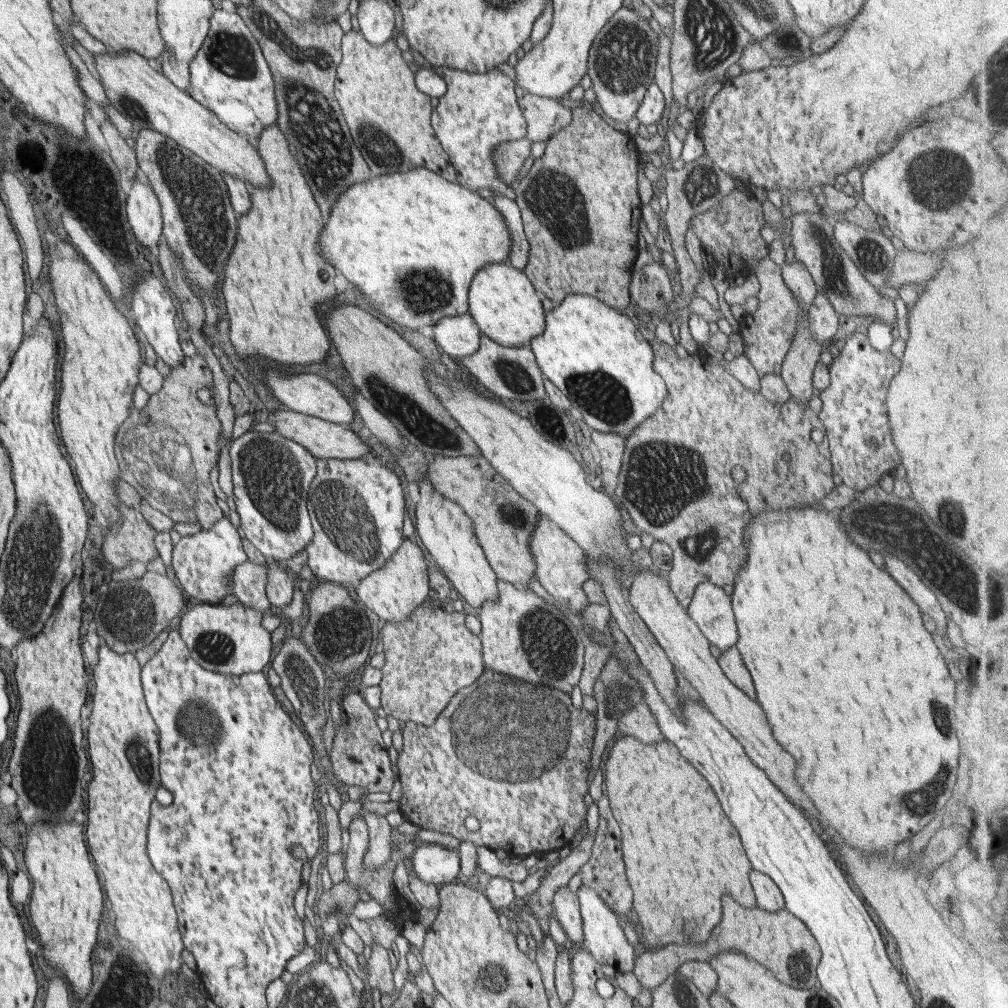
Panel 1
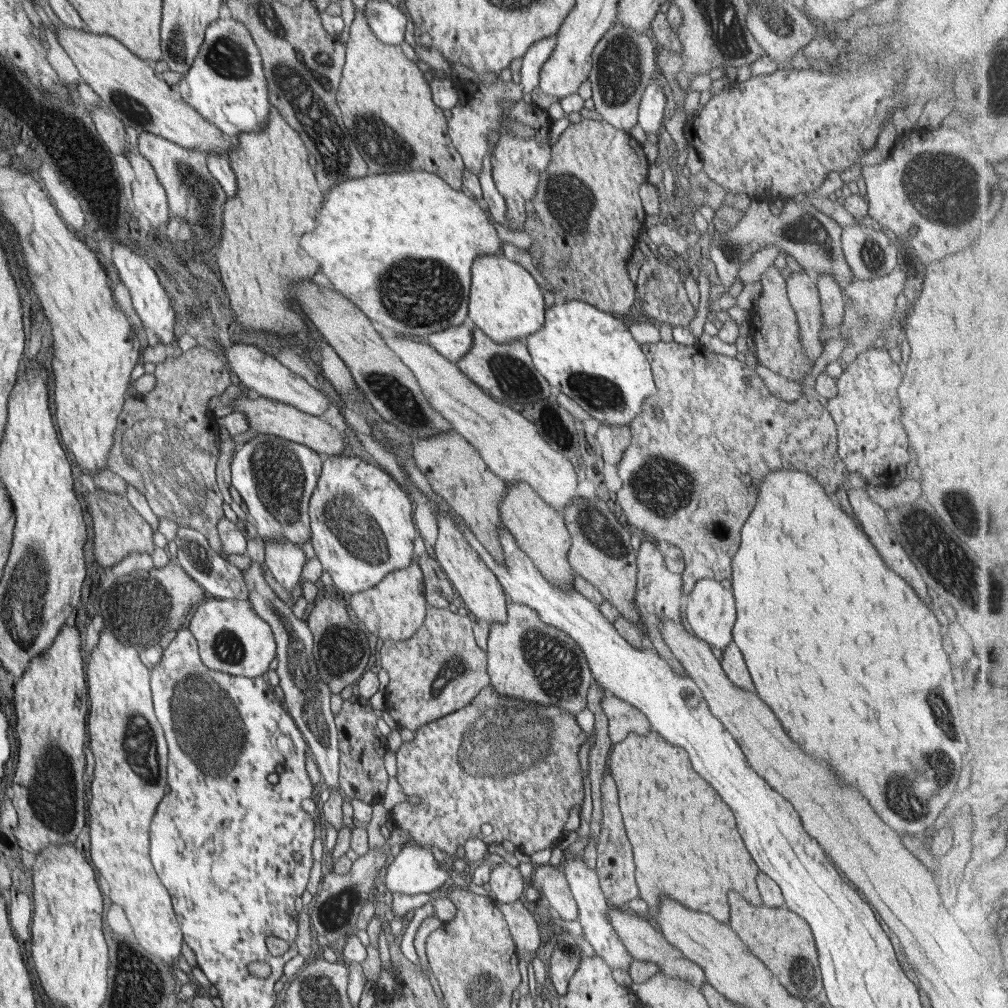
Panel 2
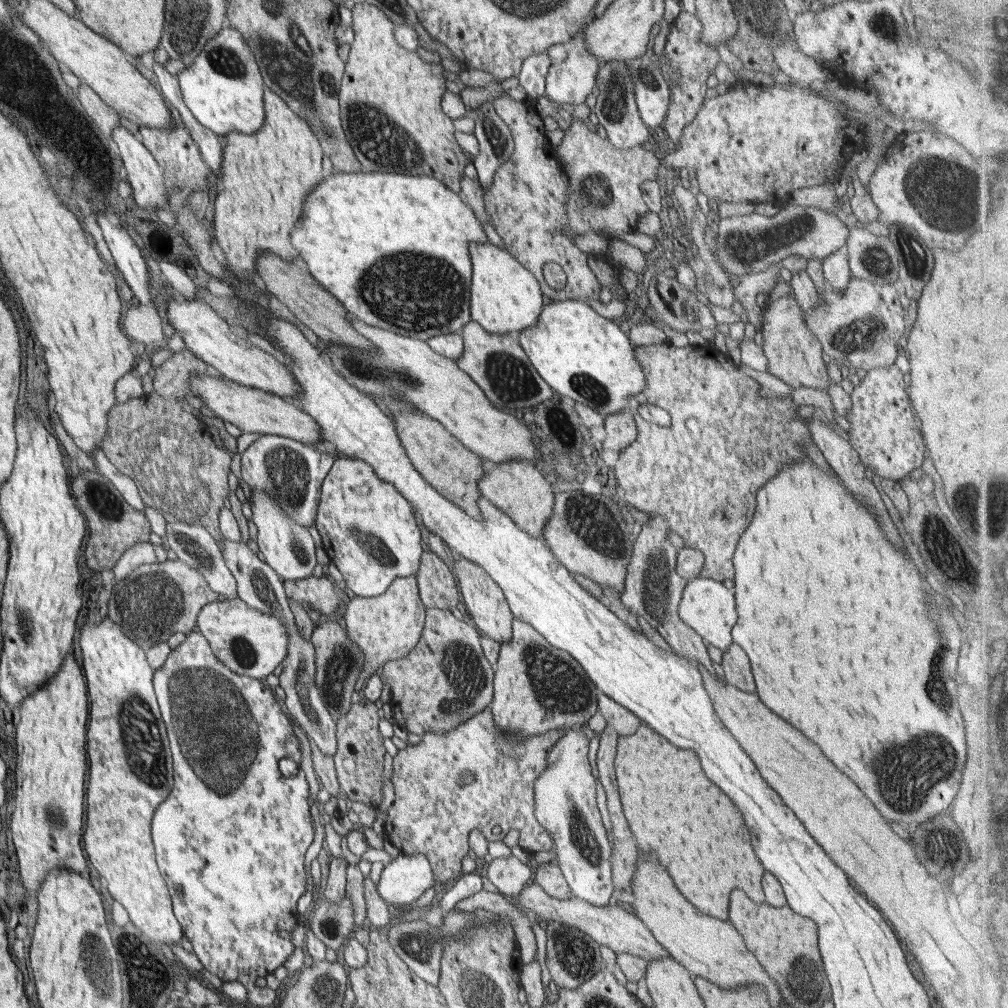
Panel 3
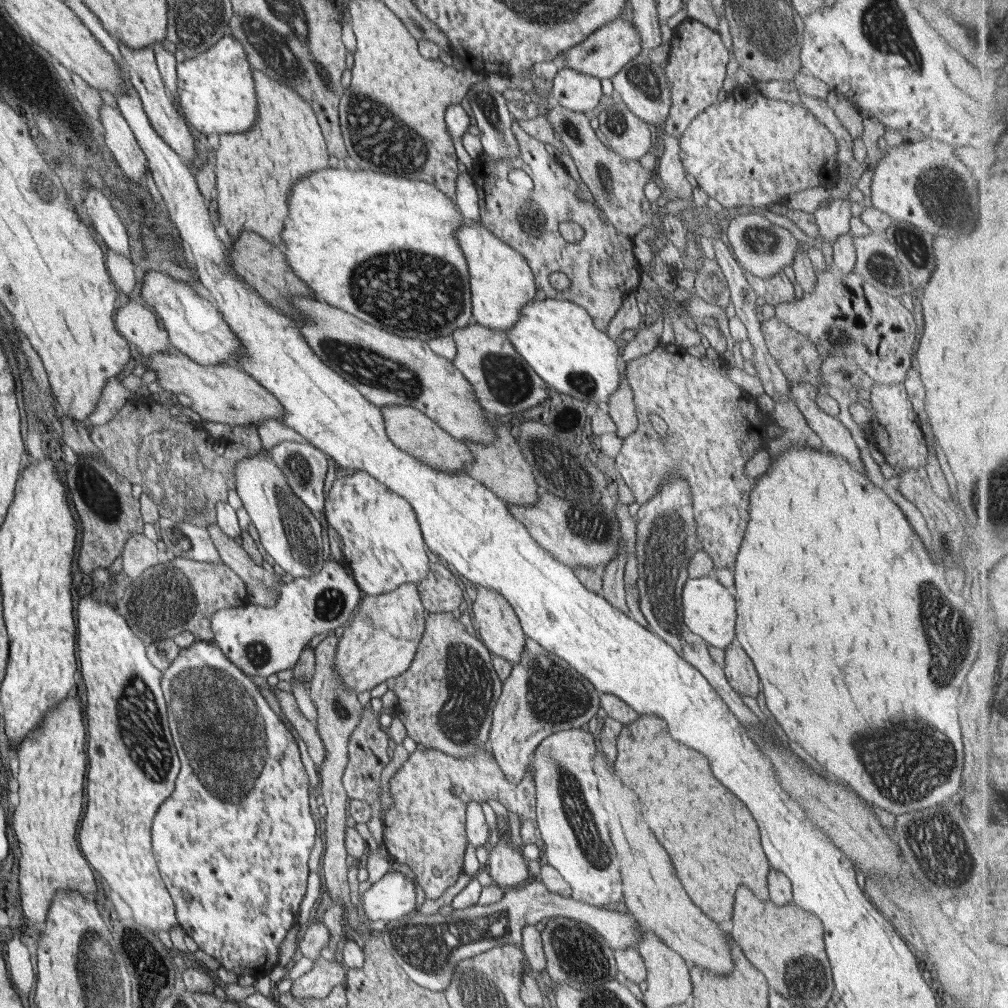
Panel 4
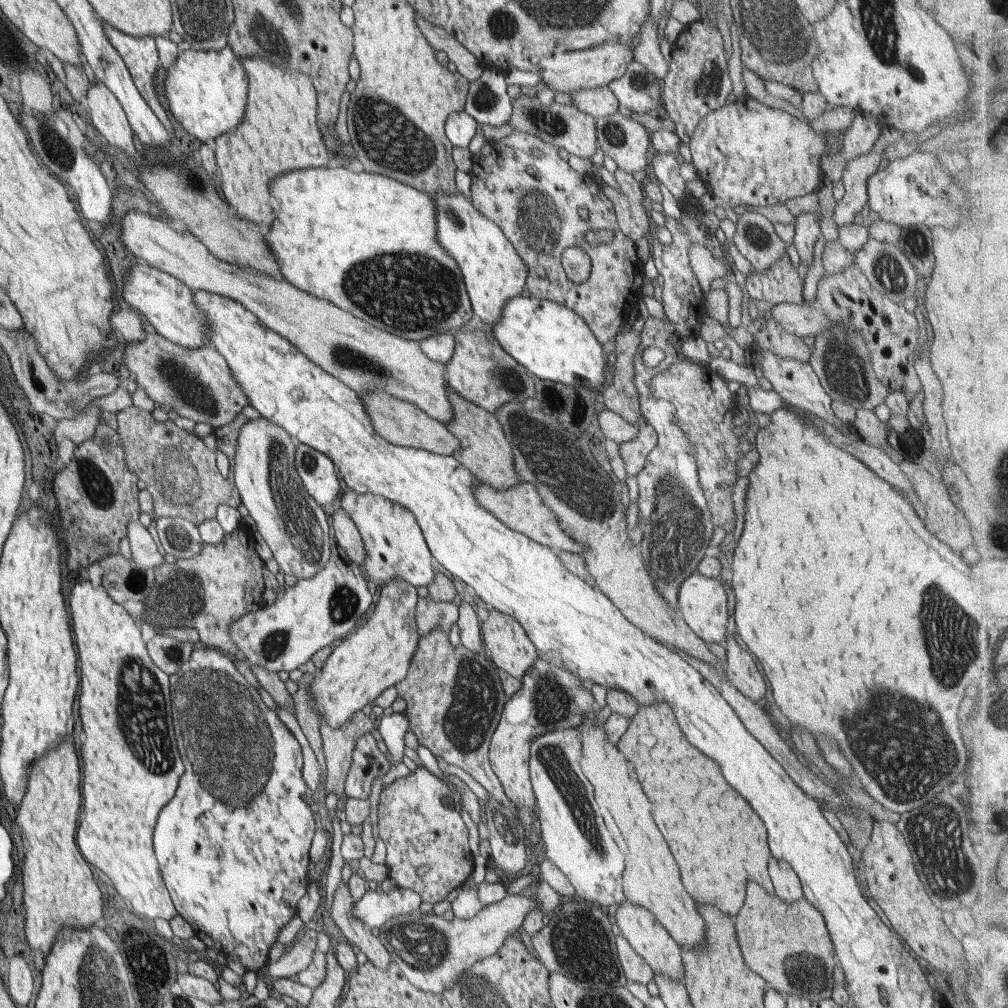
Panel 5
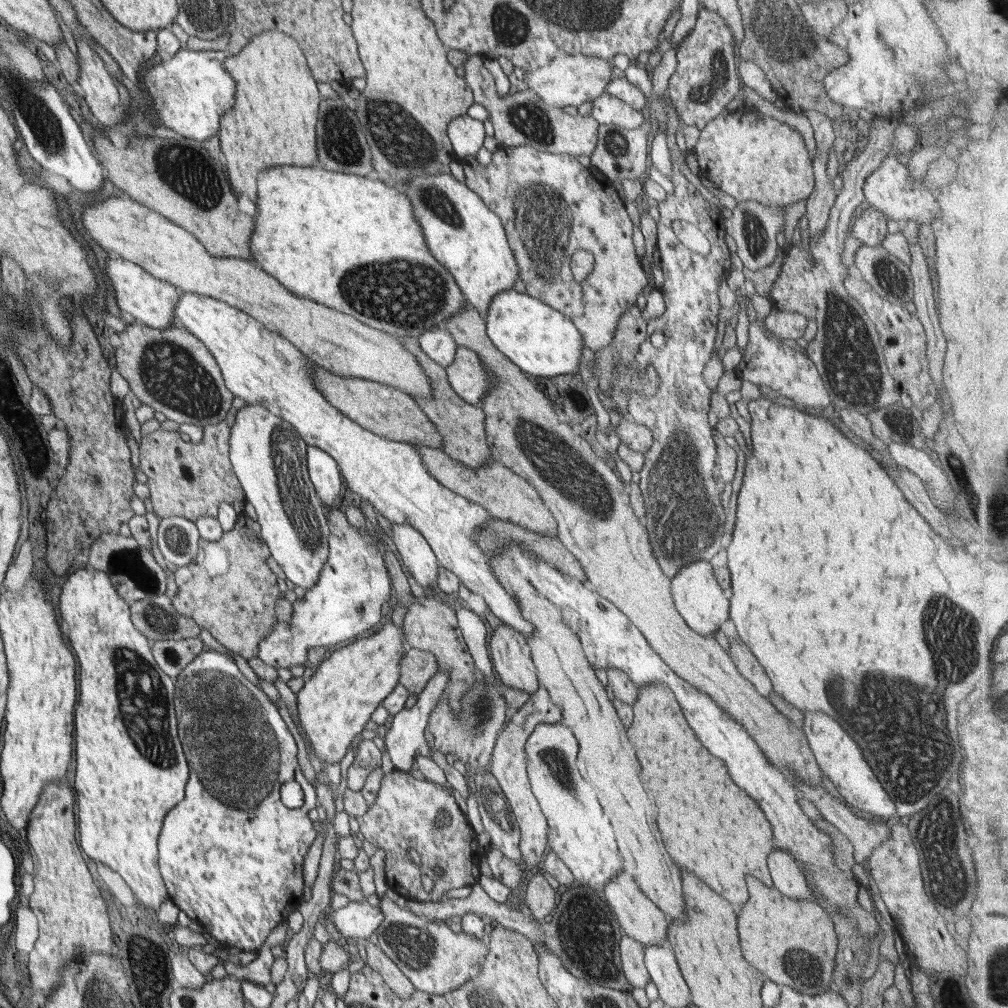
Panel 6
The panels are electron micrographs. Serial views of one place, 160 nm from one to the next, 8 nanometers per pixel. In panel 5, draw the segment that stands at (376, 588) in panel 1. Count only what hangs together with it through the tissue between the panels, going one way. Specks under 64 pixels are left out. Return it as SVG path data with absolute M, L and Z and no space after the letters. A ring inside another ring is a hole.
M399 581L382 586L380 592L381 597L378 599L374 613L368 618L368 621L338 642L338 646L324 661L310 685L309 693L315 700L319 720L320 716L323 716L323 720L330 728L340 728L351 719L353 714L355 715L359 710L362 710L366 704L374 703L384 690L394 687L395 684L404 680L408 674L410 661L417 650L421 636L418 634L415 621L415 608L419 599L416 587L406 581Z

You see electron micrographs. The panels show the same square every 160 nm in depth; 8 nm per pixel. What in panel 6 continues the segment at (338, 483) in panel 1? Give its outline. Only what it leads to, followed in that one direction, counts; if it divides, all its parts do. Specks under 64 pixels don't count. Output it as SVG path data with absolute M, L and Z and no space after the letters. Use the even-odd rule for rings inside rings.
M407 522L391 524L393 532L389 536L393 539L402 564L418 584L429 590L437 582L440 567L434 551L424 536Z

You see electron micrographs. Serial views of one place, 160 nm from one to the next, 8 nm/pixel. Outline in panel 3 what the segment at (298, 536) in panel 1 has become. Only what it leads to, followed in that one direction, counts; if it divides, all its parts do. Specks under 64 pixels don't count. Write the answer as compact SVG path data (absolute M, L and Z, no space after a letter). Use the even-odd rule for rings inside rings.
M262 435L241 453L242 478L252 491L266 491L276 498L284 516L310 527L315 524L323 480L335 458L302 442L282 436Z

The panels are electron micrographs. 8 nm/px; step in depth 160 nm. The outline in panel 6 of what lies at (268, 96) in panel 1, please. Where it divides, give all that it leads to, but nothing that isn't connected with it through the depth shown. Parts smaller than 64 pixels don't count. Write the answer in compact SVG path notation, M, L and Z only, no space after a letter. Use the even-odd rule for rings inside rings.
M180 49L166 60L156 66L146 67L144 84L154 102L154 110L163 124L163 132L167 134L185 136L203 143L219 132L220 119L226 111L231 111L235 103L236 83L224 66L224 61L230 56L226 51L196 51Z

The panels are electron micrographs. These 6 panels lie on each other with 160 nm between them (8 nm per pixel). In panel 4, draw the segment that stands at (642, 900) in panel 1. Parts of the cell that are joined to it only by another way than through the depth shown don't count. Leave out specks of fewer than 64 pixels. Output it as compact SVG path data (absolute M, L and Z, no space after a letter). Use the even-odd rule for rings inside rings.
M639 715L633 723L623 725L617 738L616 774L644 800L644 818L660 844L668 850L672 862L676 864L678 878L682 880L686 892L692 896L694 904L700 906L712 920L724 922L732 918L734 892L738 886L744 884L758 898L768 898L766 878L770 864L762 852L760 832L748 808L712 776L708 760L700 752L672 740L668 730L667 722L656 715Z

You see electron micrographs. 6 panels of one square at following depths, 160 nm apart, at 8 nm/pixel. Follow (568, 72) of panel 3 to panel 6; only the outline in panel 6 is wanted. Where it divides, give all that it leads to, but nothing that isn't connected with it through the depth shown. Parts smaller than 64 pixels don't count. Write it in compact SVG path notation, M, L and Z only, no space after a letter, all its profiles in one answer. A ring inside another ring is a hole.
M602 93L596 100L592 100L592 115L599 124L614 124L624 128L638 128L648 121L644 120L643 111L632 108L623 100Z

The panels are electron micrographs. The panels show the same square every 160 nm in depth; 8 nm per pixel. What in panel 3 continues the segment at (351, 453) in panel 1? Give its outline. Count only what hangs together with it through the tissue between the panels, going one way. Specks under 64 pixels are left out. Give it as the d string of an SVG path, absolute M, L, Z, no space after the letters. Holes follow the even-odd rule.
M193 374L189 378L189 384L200 400L206 403L206 407L223 421L227 420L237 426L242 433L282 436L310 447L316 442L324 442L320 426L317 426L316 421L290 400L280 398L270 392L242 386L225 377L222 380L222 378Z

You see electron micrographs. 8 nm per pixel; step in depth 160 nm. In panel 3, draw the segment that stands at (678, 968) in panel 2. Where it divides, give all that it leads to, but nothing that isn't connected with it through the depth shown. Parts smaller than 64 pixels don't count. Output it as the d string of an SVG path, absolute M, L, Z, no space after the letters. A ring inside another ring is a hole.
M533 883L526 886L523 892L518 896L514 905L517 906L524 915L534 912L537 917L544 918L546 921L558 922L562 925L575 927L586 936L590 936L599 945L608 946L616 954L630 953L648 962L662 957L670 957L667 950L656 940L644 922L626 910L618 906L606 905L599 907L596 905L584 905L574 896L570 900L558 900L549 896L538 886Z

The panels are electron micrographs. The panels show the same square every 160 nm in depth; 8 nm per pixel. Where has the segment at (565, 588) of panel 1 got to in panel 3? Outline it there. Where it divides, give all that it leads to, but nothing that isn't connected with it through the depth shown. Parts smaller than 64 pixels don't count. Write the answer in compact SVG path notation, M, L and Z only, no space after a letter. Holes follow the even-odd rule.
M481 458L484 469L483 477L478 483L479 492L508 518L512 519L522 530L529 535L543 540L543 528L547 520L552 518L554 512L555 495L540 468L531 462L511 460L503 463L493 463L491 460Z

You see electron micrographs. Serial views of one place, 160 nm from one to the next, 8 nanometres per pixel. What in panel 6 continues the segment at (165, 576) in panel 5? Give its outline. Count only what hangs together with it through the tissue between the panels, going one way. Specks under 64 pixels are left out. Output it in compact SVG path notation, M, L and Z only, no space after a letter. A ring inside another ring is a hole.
M239 511L234 528L223 531L217 541L200 539L197 555L190 564L178 567L173 573L178 586L178 595L171 598L175 609L184 616L192 618L200 628L206 628L222 646L250 660L257 656L260 641L269 635L271 628L277 624L276 605L283 593L276 585L276 575L266 560L271 556L267 544L262 540L258 522Z

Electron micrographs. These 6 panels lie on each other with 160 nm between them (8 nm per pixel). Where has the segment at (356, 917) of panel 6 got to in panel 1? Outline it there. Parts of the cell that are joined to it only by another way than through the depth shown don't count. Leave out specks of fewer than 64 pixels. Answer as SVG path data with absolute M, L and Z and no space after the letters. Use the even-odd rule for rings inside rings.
M423 844L410 856L412 871L420 881L436 886L453 883L460 876L458 850L436 844Z

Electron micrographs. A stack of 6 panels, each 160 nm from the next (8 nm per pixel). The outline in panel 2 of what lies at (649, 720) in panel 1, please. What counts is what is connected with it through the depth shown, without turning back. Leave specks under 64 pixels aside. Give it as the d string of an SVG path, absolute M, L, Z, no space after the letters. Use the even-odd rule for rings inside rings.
M603 693L601 705L609 722L609 737L612 744L623 741L628 735L645 735L652 728L648 718L640 709L612 694Z

